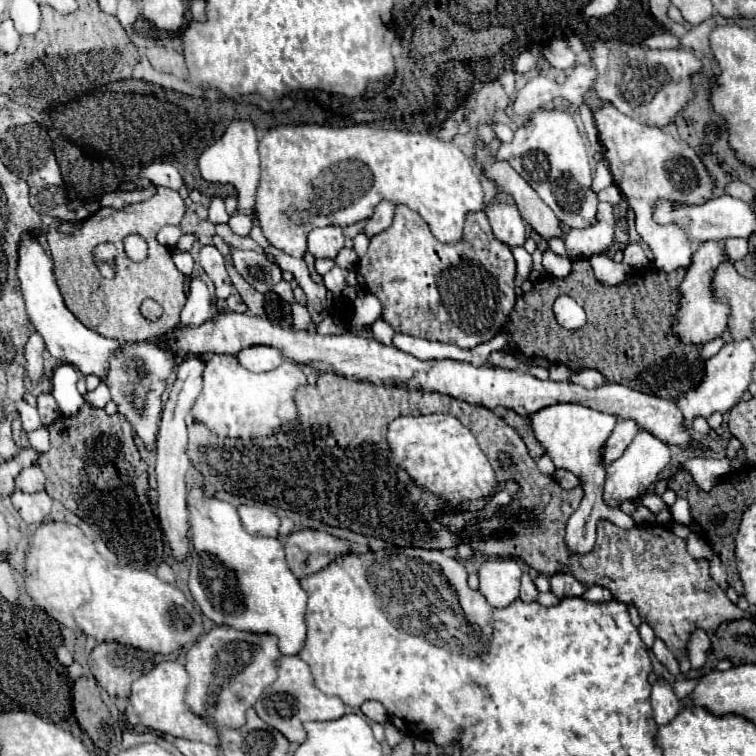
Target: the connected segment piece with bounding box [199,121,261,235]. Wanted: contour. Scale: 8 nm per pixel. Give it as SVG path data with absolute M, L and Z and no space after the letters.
M233 121L221 139L217 139L213 145L209 145L203 155L199 157L199 171L205 181L211 183L231 183L235 185L239 199L237 199L237 213L229 219L229 227L237 235L249 235L255 215L251 213L255 209L255 189L261 177L261 163L259 163L259 151L257 151L257 133L251 121Z

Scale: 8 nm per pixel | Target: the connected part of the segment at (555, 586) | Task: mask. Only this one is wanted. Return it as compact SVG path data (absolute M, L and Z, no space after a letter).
M557 573L551 577L551 591L557 597L581 597L583 591L587 587L583 583L579 583L575 577L565 575L565 573Z

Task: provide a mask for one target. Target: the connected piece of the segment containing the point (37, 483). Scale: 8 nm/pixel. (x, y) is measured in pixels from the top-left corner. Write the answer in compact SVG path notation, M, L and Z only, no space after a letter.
M33 465L31 469L27 469L27 471L23 471L21 475L17 475L15 485L17 485L19 489L31 493L31 491L41 491L41 489L43 489L43 481L45 481L45 477L43 477L41 469L39 469L37 465Z

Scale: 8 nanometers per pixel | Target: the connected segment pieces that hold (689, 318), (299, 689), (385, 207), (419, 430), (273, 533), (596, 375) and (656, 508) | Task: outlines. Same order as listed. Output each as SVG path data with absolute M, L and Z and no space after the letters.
M705 241L697 247L691 267L687 269L687 277L683 279L683 285L679 285L679 293L683 297L683 305L679 307L679 317L675 321L675 333L683 337L683 341L691 341L693 345L703 345L707 341L713 341L727 329L727 319L731 313L731 307L727 303L719 303L715 299L713 289L713 277L715 269L725 263L729 257L725 253L725 245L721 241Z
M281 657L277 661L277 675L277 681L271 687L267 687L255 703L255 711L265 723L281 731L291 743L303 743L307 739L303 727L305 721L333 721L345 715L343 701L339 701L339 697L331 697L319 691L311 681L309 665L299 657Z
M389 201L379 203L377 209L375 209L375 213L373 213L373 217L365 223L363 233L371 239L371 237L379 235L381 231L385 231L391 225L391 221L393 221L393 211L395 211L395 205L391 205Z
M435 413L435 415L421 415L421 417L399 417L389 425L387 441L391 447L391 455L395 461L423 487L427 487L433 493L439 493L441 497L447 497L453 505L465 499L479 499L487 497L495 491L495 473L485 457L485 453L479 449L475 435L455 417Z
M241 505L239 509L239 517L243 527L247 529L247 533L251 535L263 535L263 537L277 537L279 533L279 517L273 511L267 511L263 507L255 507L255 505Z
M581 369L577 373L571 373L571 381L583 387L599 387L605 383L605 377L595 369Z
M643 493L643 495L639 495L637 499L631 499L631 501L637 503L637 505L645 505L651 513L659 513L659 511L665 507L665 503L663 503L661 497L657 497L657 495L649 495L649 493Z

